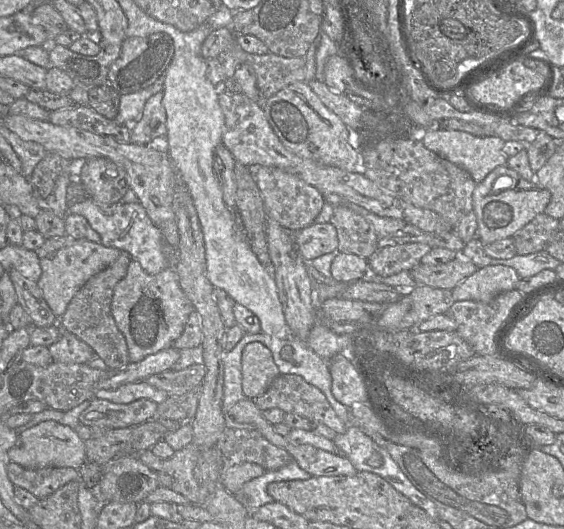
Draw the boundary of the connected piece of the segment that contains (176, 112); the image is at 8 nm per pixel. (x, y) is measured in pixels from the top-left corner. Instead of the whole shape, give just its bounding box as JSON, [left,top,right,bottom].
[163,51,292,339]

